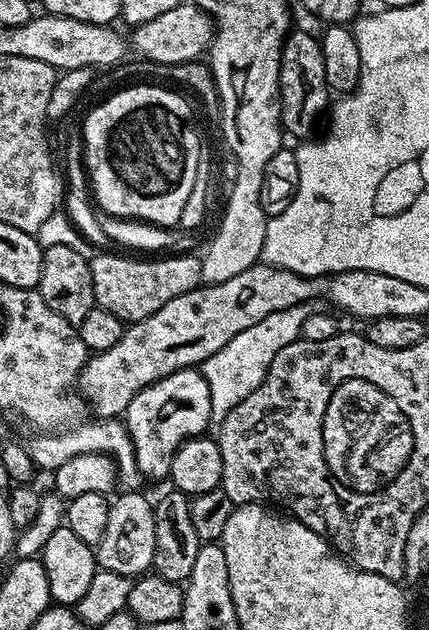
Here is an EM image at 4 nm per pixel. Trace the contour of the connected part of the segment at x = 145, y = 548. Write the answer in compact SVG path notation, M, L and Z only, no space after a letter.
M125 489L116 496L117 500L114 498L110 502L107 530L103 532L103 541L95 545L100 570L140 577L152 568L155 557L155 507L151 499L149 503L148 497L141 493L137 489Z

